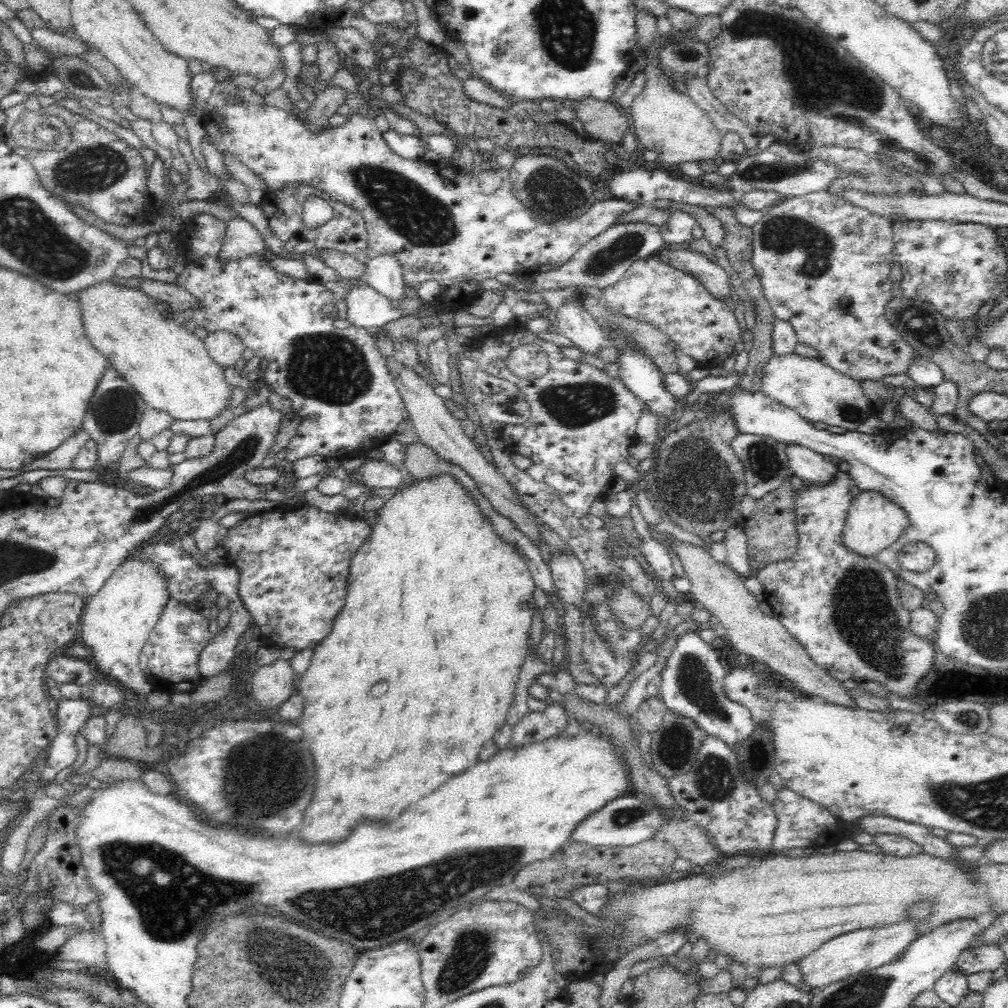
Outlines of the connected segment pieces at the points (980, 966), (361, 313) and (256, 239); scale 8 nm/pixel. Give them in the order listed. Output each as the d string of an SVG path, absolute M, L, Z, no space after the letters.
M978 946L964 950L955 964L966 975L984 971L992 973L1006 959L1005 953L999 946Z
M370 285L350 286L344 294L344 302L347 320L355 327L369 331L398 318L415 316L422 306L428 305L419 296L392 301Z
M238 214L227 221L227 231L222 242L222 250L218 254L222 263L249 257L256 253L263 254L265 250L262 235L250 221Z

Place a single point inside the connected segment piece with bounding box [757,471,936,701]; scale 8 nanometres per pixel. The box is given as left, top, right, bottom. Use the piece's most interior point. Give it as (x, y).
(843, 608)

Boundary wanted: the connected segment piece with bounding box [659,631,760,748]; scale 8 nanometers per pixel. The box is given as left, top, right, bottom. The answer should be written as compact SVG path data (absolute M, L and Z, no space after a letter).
M688 631L673 641L672 648L666 650L666 664L660 672L662 683L659 696L667 710L692 719L705 733L726 742L730 748L746 740L752 732L760 733L758 728L754 728L750 712L726 697L724 680L727 673L710 644L696 631Z

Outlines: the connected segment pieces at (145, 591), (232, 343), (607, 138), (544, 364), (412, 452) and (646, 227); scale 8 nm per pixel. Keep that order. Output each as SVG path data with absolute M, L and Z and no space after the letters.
M132 555L110 575L94 596L85 601L79 630L84 646L92 650L92 662L100 674L104 672L104 678L122 682L142 694L152 692L153 685L140 669L139 656L162 614L162 608L170 599L166 577L160 567Z
M228 331L209 333L204 341L210 357L224 368L234 366L245 349L240 337Z
M582 97L569 105L575 110L577 120L582 122L583 132L604 143L621 143L623 135L632 132L630 119L619 111L615 102Z
M522 344L511 350L506 366L512 374L530 380L544 376L550 368L547 352L541 344Z
M422 442L405 445L407 454L403 461L403 467L418 480L430 480L434 476L440 476L443 472L442 461L436 457L431 448Z
M646 222L616 223L581 246L580 250L577 250L576 254L568 259L568 262L553 268L547 267L547 271L539 273L525 291L540 292L568 286L573 287L579 293L589 286L604 290L614 281L619 281L629 266L632 266L637 260L651 256L662 246L664 242L658 225Z

